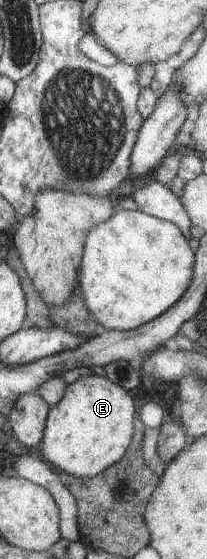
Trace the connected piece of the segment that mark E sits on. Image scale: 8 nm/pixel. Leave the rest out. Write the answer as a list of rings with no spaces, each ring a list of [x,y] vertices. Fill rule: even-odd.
[[[101,376],[77,379],[67,385],[63,398],[50,407],[46,431],[43,433],[43,445],[40,445],[43,459],[60,474],[66,472],[83,480],[99,476],[126,455],[127,449],[134,440],[134,417],[137,417],[136,405],[129,391],[124,391],[123,387]]]

